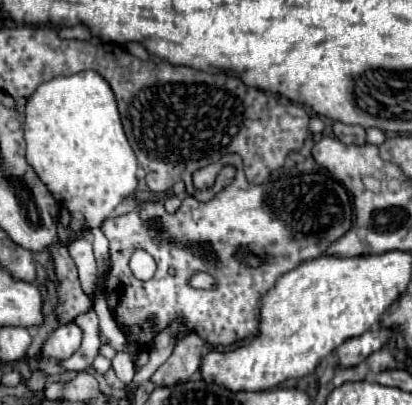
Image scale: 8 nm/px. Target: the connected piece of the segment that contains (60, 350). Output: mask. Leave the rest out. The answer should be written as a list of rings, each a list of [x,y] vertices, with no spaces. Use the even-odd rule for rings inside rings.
[[[70,322],[56,328],[40,348],[40,356],[72,356],[82,344],[82,330]]]

